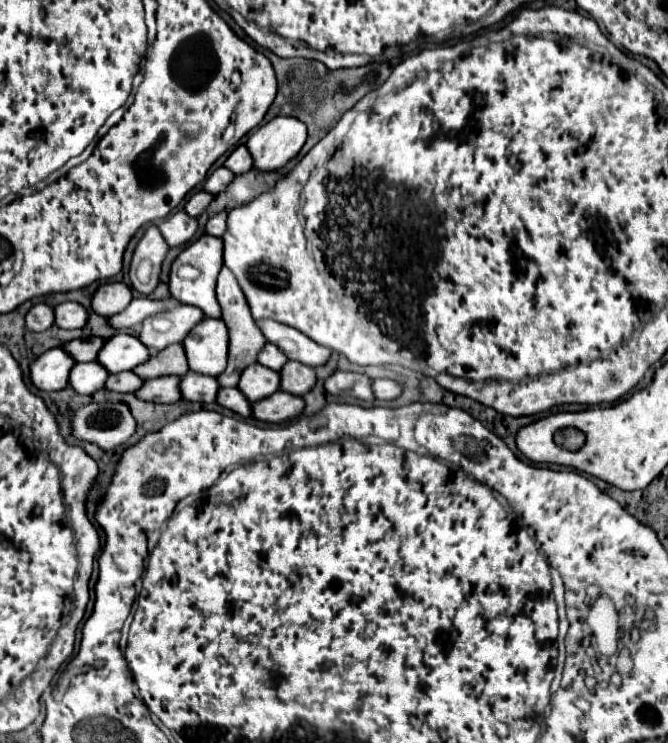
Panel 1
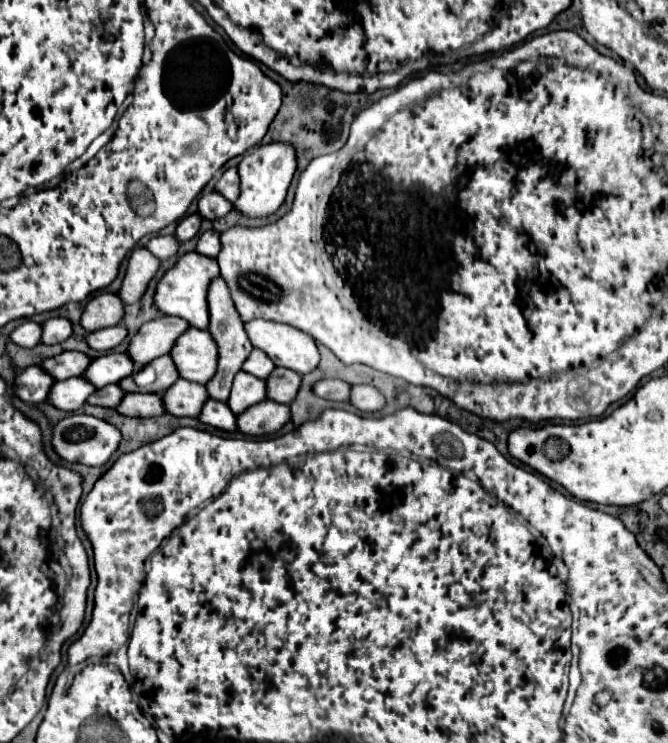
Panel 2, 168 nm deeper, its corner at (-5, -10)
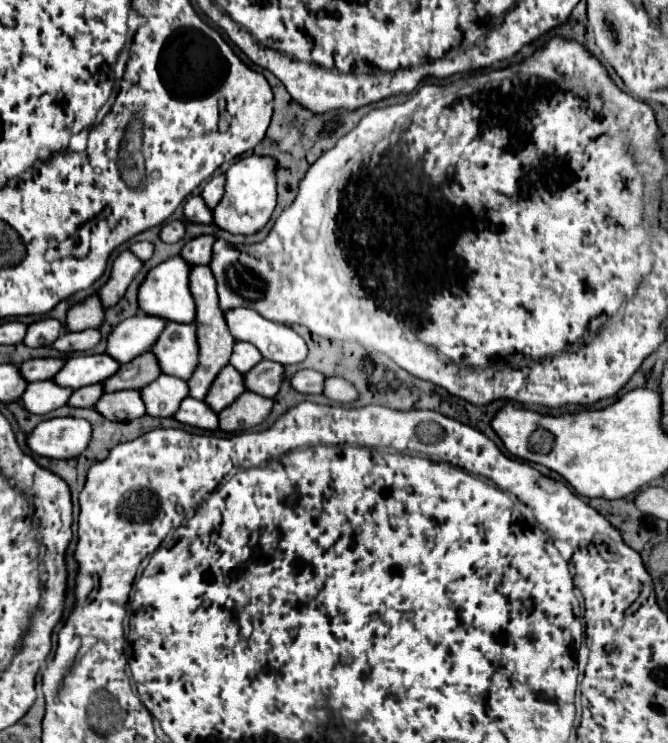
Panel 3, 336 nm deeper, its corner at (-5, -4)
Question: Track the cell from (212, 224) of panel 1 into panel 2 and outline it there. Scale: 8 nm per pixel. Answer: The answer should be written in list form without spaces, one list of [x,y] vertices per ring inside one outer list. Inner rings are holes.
[[[206,231],[200,235],[200,241],[198,241],[198,247],[196,251],[202,253],[202,255],[208,255],[208,257],[216,257],[220,253],[220,233],[218,231]]]

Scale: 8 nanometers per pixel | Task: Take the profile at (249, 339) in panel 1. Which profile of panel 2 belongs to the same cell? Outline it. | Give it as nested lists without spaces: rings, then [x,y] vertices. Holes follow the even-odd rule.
[[[222,277],[214,279],[210,283],[210,287],[208,287],[208,309],[210,309],[210,327],[208,327],[208,331],[216,339],[216,345],[218,345],[218,351],[220,351],[220,363],[218,363],[218,373],[208,381],[206,389],[208,389],[208,395],[212,399],[226,401],[228,395],[230,395],[230,389],[232,389],[234,375],[238,371],[242,371],[242,363],[248,359],[248,355],[252,353],[254,347],[248,341],[248,335],[244,331],[244,323],[240,321],[240,315],[238,315],[238,311],[234,307],[230,289],[228,289],[228,285],[226,285],[226,281]]]

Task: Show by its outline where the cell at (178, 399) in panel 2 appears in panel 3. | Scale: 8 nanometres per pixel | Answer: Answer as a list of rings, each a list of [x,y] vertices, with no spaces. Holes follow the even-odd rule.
[[[160,375],[144,389],[140,397],[146,405],[146,413],[152,417],[172,417],[184,397],[188,397],[188,385],[172,375]]]

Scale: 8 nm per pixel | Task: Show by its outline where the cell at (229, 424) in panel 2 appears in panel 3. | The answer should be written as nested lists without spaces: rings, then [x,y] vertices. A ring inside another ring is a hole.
[[[186,397],[172,417],[178,423],[184,423],[190,427],[208,429],[208,431],[218,429],[218,415],[212,409],[208,409],[208,405],[204,405],[204,401],[192,401],[192,397]]]

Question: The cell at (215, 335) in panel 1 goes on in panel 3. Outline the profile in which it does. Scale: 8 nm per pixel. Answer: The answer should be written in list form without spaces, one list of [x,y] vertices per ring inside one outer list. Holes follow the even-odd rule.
[[[168,323],[150,353],[154,353],[160,371],[180,379],[188,379],[196,367],[196,333],[194,325]]]

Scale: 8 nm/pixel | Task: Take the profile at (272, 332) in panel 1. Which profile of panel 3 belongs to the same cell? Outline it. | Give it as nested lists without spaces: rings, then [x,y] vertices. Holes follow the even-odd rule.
[[[228,309],[228,311],[224,311],[224,319],[236,341],[252,343],[262,353],[262,357],[268,361],[276,361],[280,365],[292,365],[292,363],[304,361],[304,357],[308,355],[308,347],[306,347],[304,339],[294,329],[290,329],[284,323],[268,321],[268,319],[260,317],[258,313],[252,313],[252,309]]]

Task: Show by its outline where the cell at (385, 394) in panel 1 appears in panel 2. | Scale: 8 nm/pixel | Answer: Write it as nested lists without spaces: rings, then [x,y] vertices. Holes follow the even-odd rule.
[[[354,385],[350,403],[360,411],[380,411],[386,405],[386,397],[372,385]]]

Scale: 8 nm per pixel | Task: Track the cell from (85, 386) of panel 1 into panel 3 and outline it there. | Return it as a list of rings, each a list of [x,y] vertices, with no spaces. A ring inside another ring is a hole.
[[[38,381],[38,383],[26,385],[22,393],[22,407],[34,415],[46,415],[62,407],[70,395],[72,395],[72,389],[68,387],[60,387],[54,381]]]

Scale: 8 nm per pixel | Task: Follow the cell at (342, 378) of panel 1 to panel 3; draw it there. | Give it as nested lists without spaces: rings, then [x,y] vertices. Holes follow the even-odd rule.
[[[300,369],[292,379],[290,385],[294,391],[298,393],[306,393],[306,395],[318,395],[322,393],[322,385],[324,385],[324,375],[316,373],[312,369]]]

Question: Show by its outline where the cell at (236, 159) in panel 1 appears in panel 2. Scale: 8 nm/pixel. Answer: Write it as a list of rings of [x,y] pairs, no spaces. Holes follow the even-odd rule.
[[[228,167],[224,171],[224,175],[220,177],[220,181],[216,183],[216,191],[222,193],[228,201],[236,201],[240,195],[240,175],[238,175],[238,167]]]

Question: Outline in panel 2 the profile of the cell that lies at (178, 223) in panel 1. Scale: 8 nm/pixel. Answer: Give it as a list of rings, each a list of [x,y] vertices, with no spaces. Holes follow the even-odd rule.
[[[158,235],[152,237],[146,245],[146,249],[150,249],[158,259],[168,259],[174,257],[180,249],[180,239],[176,239],[176,235]]]

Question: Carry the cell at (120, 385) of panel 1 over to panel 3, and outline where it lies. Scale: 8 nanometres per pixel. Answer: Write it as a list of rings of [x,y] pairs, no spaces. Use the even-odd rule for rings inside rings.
[[[88,385],[84,389],[76,389],[66,405],[70,407],[94,407],[94,401],[98,401],[102,395],[102,385]]]

